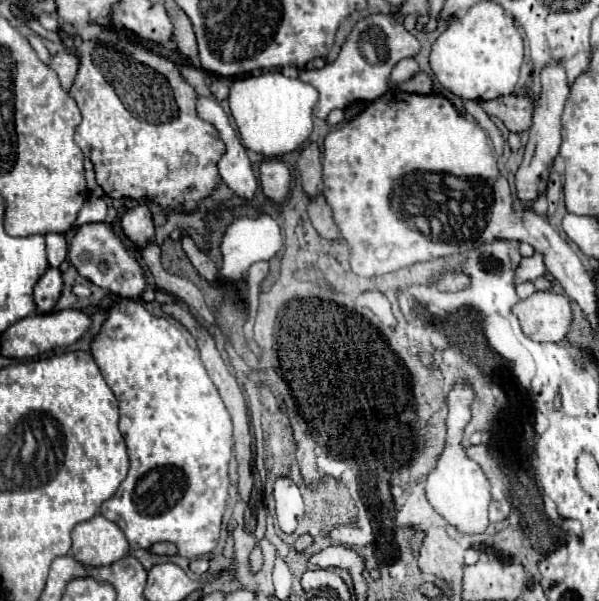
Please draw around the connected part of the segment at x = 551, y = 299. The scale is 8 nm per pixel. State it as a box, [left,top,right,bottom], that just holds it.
[513,291,573,343]

